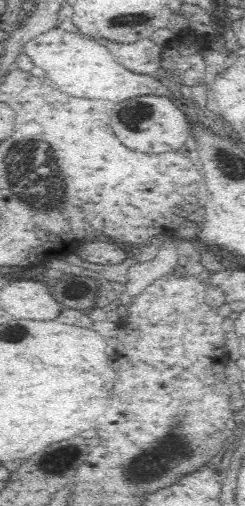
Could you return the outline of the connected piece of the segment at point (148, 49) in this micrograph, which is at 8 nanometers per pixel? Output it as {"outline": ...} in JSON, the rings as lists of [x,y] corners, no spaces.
{"outline":[[[161,36],[152,38],[148,43],[137,41],[120,44],[110,40],[100,40],[100,44],[110,48],[116,60],[135,73],[155,76],[156,70],[159,69],[158,49],[161,47]]]}

